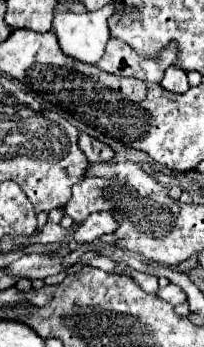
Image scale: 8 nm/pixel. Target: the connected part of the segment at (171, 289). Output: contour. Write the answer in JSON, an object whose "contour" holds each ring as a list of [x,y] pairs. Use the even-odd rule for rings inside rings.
{"contour":[[[166,285],[158,291],[158,297],[172,303],[172,305],[180,305],[180,303],[186,303],[186,293],[178,287],[178,285]]]}

